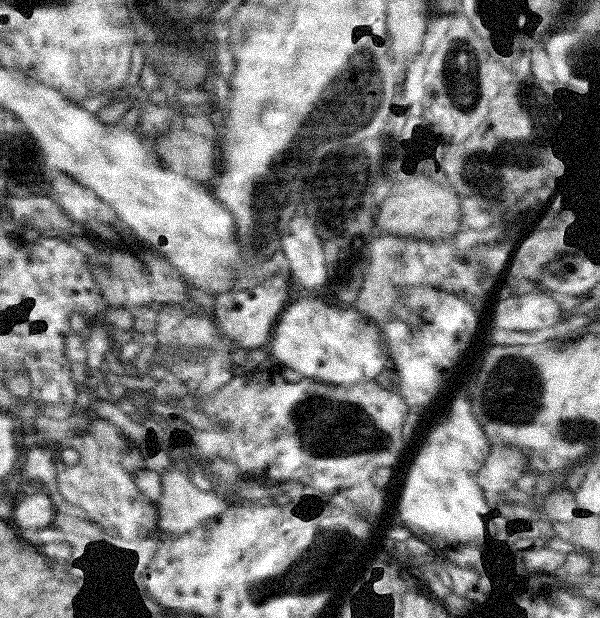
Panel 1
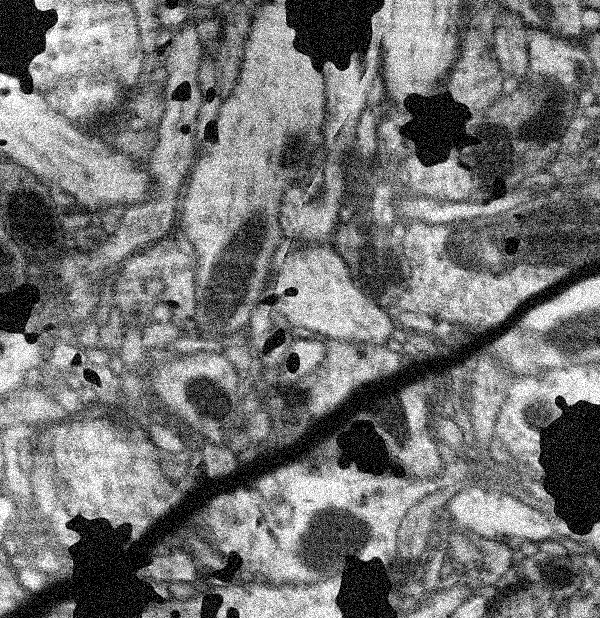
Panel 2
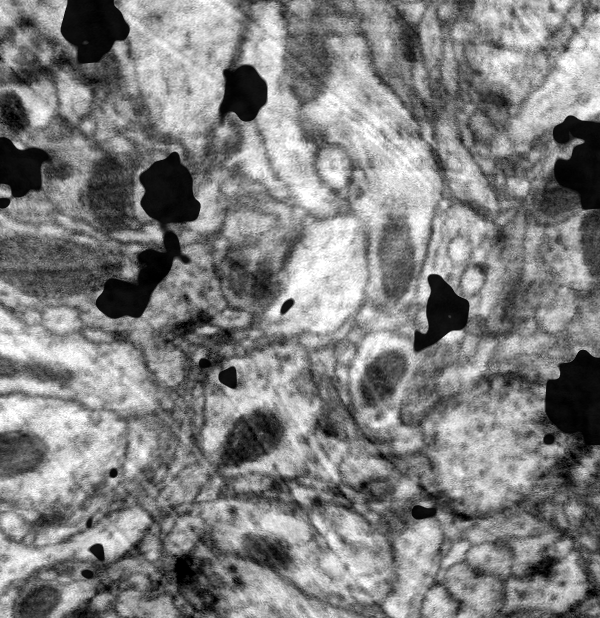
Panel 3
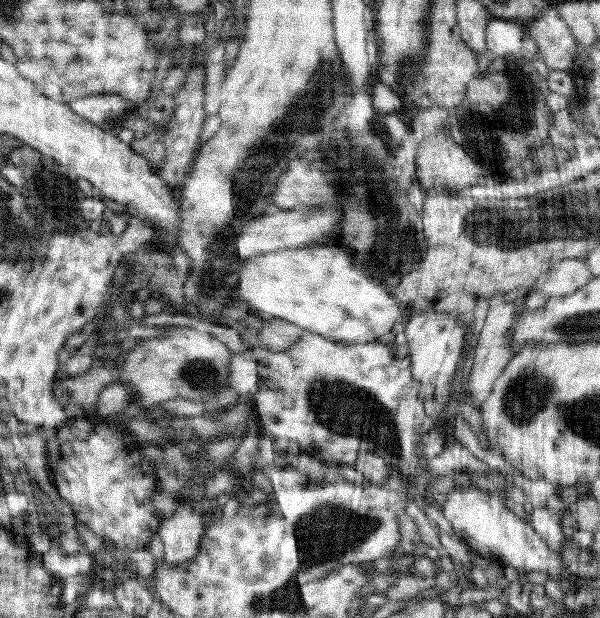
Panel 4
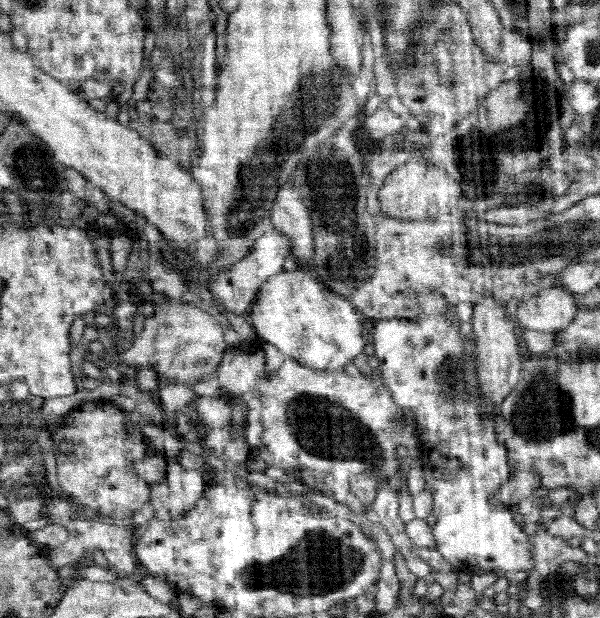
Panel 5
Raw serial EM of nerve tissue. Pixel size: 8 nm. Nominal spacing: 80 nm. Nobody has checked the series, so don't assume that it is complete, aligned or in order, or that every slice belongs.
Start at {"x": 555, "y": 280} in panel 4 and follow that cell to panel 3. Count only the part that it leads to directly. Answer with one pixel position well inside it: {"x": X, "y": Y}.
{"x": 64, "y": 320}

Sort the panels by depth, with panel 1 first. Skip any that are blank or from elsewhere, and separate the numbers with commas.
1, 5, 4, 2, 3

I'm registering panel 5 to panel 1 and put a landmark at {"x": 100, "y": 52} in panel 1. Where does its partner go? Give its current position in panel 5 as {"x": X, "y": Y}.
{"x": 110, "y": 59}

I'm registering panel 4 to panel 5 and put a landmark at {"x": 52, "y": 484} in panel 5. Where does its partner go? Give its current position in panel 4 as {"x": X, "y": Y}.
{"x": 66, "y": 514}

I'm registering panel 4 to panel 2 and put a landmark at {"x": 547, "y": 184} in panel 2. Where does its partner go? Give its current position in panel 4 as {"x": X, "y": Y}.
{"x": 547, "y": 169}

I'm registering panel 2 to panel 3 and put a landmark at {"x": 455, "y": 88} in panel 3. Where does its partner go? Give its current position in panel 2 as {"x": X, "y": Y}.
{"x": 154, "y": 99}

